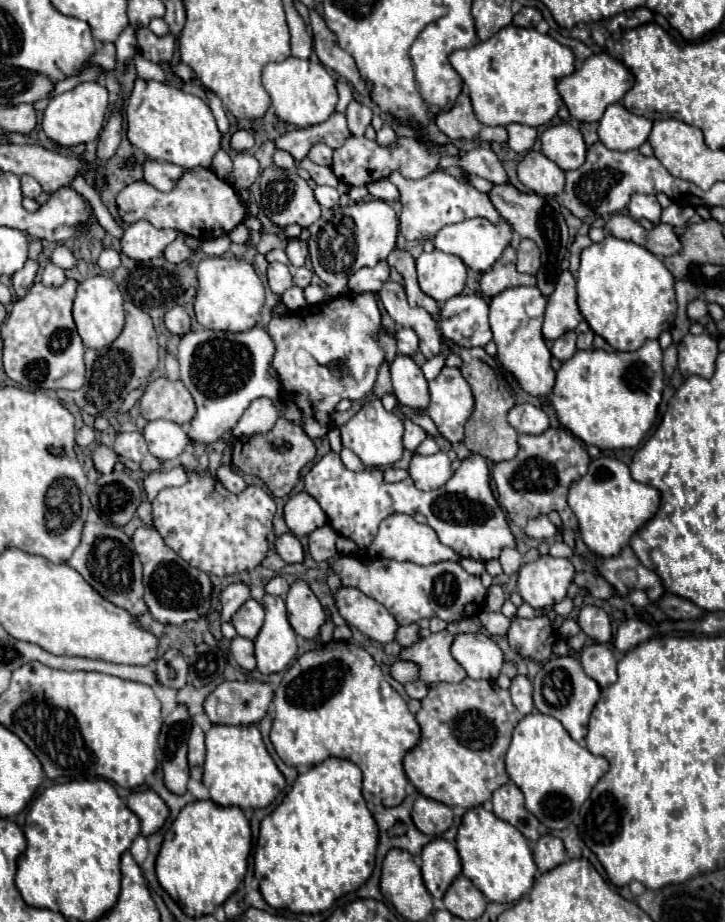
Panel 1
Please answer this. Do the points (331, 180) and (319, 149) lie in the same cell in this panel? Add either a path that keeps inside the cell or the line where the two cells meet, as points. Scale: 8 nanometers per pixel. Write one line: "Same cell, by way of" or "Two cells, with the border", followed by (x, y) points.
Two cells, with the border (307, 157), (310, 158), (312, 162), (315, 162), (320, 166), (331, 167)

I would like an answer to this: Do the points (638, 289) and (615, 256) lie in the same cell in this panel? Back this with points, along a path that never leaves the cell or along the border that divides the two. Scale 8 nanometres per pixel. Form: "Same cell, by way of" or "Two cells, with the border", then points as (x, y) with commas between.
Same cell, by way of (631, 296), (627, 266)

